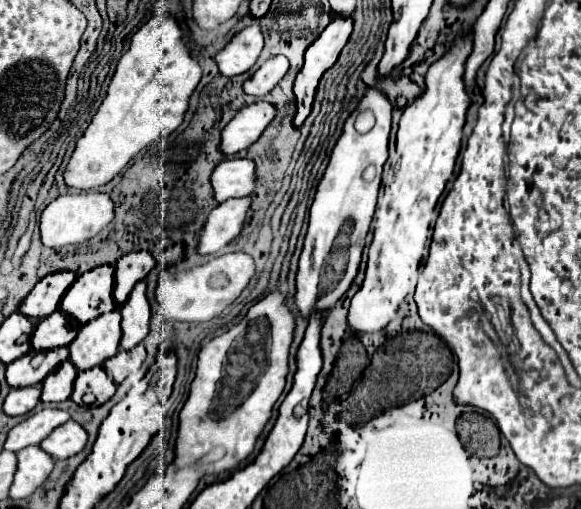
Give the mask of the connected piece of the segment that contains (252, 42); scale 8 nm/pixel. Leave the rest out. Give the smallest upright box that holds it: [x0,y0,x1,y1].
[214,25,264,77]

